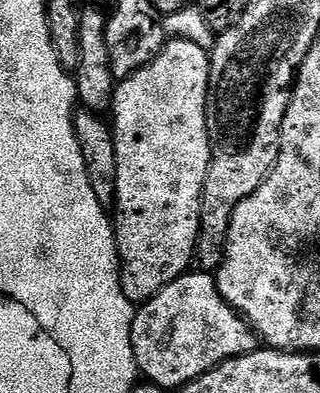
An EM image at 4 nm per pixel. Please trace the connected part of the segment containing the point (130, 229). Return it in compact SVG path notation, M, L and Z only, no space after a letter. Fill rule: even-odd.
M169 38L150 65L138 69L129 79L119 80L112 97L110 126L114 153L118 153L114 208L116 252L120 255L122 293L126 293L133 305L148 302L194 263L196 242L200 239L200 202L204 200L204 182L212 163L208 136L211 68L209 52L192 41Z

